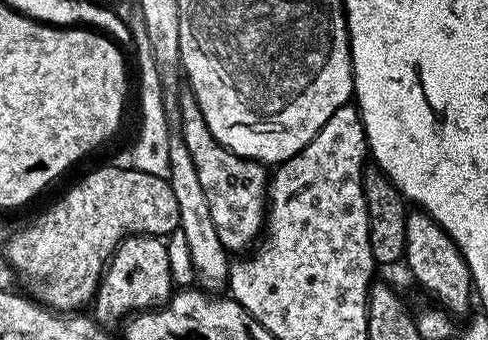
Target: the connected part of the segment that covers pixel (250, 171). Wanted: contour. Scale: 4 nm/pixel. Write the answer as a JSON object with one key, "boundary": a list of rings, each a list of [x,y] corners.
{"boundary":[[[185,95],[178,100],[178,112],[182,115],[180,135],[188,154],[192,154],[200,187],[204,190],[204,198],[208,198],[208,210],[216,226],[216,234],[220,234],[223,248],[231,253],[238,252],[234,254],[245,253],[264,232],[268,211],[267,165],[259,164],[257,160],[245,160],[243,156],[232,154],[220,146],[220,142],[212,138],[193,95]]]}

